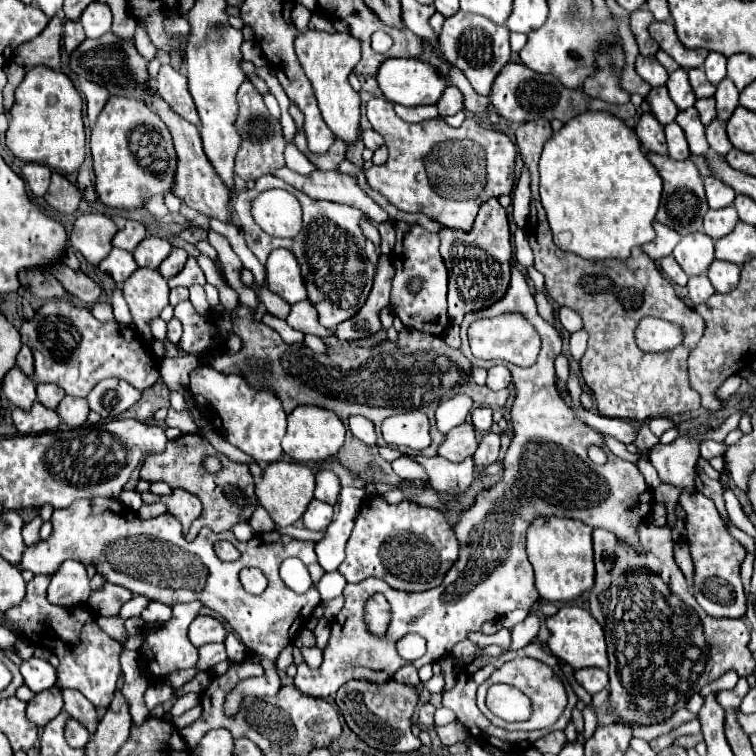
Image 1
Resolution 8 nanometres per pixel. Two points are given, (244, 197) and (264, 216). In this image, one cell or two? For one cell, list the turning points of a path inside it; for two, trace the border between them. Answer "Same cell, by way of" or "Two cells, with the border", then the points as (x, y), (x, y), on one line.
Two cells, with the border (250, 202), (250, 212), (255, 223), (267, 235), (282, 238)

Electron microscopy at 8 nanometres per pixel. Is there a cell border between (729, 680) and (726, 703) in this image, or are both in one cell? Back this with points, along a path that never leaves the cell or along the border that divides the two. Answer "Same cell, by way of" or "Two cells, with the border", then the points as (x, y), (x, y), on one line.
Two cells, with the border (717, 692), (721, 692), (722, 690), (734, 689), (735, 685), (737, 685), (738, 680), (740, 678)

